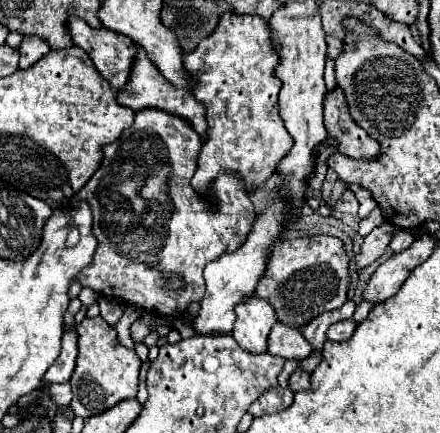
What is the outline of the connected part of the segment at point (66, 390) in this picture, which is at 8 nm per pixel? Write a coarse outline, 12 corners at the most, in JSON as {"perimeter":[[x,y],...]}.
{"perimeter":[[70,384],[50,386],[58,406],[68,406],[72,400]]}

